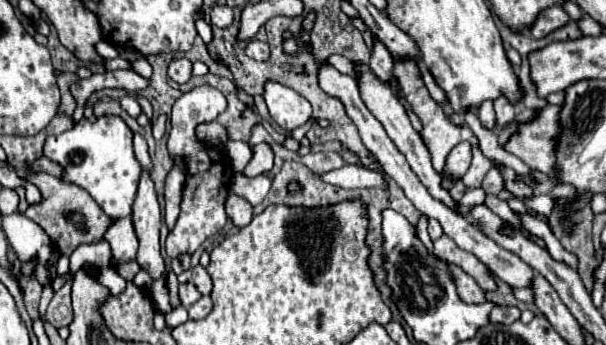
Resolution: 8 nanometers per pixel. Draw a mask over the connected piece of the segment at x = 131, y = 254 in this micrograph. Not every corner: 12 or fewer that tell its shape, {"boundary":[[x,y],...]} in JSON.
{"boundary":[[131,218],[115,220],[105,240],[119,262],[135,258],[137,240]]}

